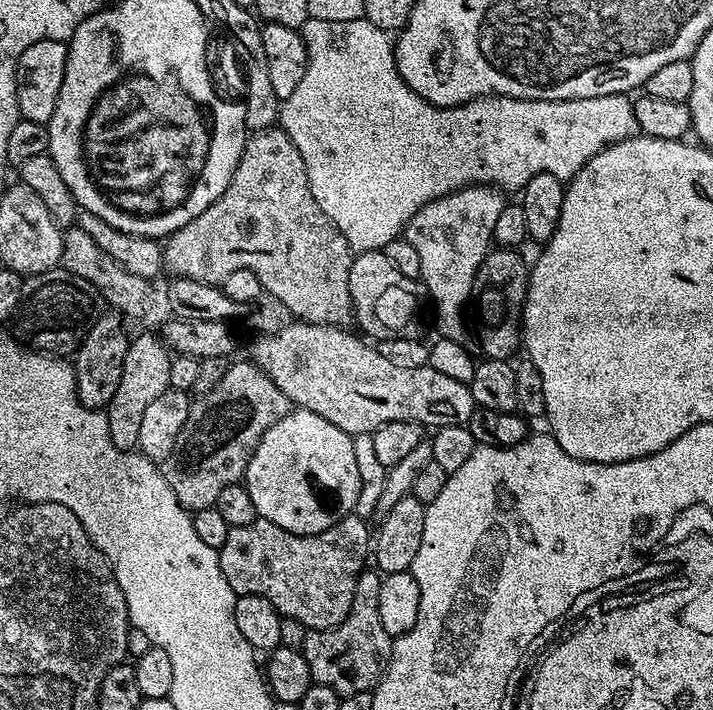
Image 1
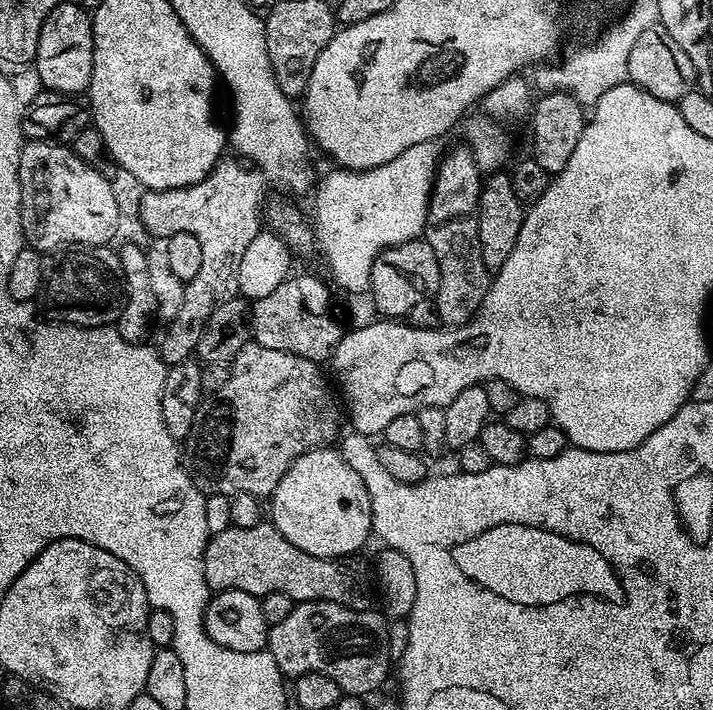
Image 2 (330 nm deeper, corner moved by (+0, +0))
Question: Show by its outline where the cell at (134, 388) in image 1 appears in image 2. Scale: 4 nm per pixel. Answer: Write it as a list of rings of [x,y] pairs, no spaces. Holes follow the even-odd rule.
[[[221,158],[202,182],[161,192],[145,191],[140,200],[140,220],[152,236],[194,234],[202,246],[202,266],[194,279],[185,283],[185,298],[177,316],[167,325],[158,343],[160,357],[171,366],[189,359],[202,338],[202,330],[222,302],[238,293],[238,262],[246,246],[262,230],[260,207],[264,204],[266,177],[259,168],[240,158]]]

